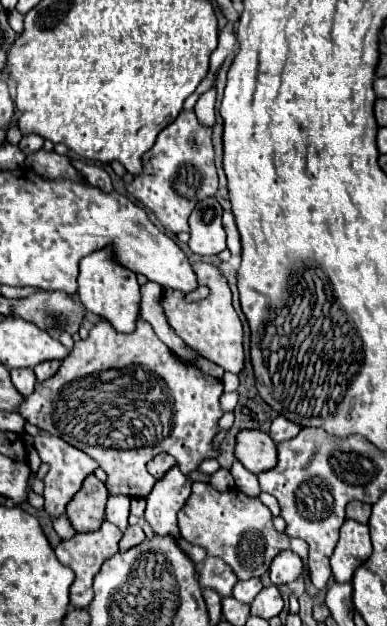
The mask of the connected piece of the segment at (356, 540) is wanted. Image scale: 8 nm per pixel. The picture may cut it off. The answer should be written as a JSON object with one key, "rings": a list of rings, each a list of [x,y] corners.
{"rings":[[[345,520],[339,542],[331,556],[331,568],[337,582],[351,582],[355,570],[371,556],[369,528],[365,524]]]}

